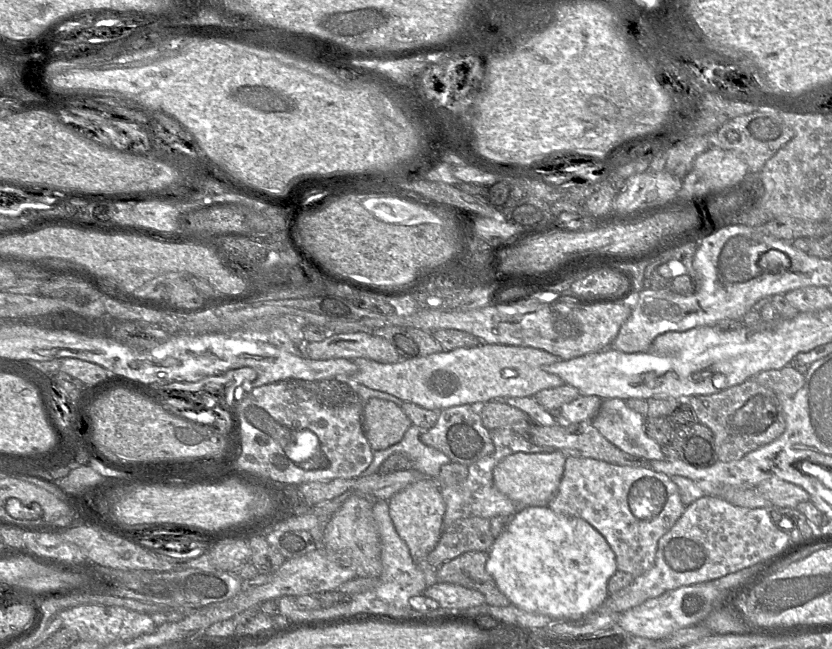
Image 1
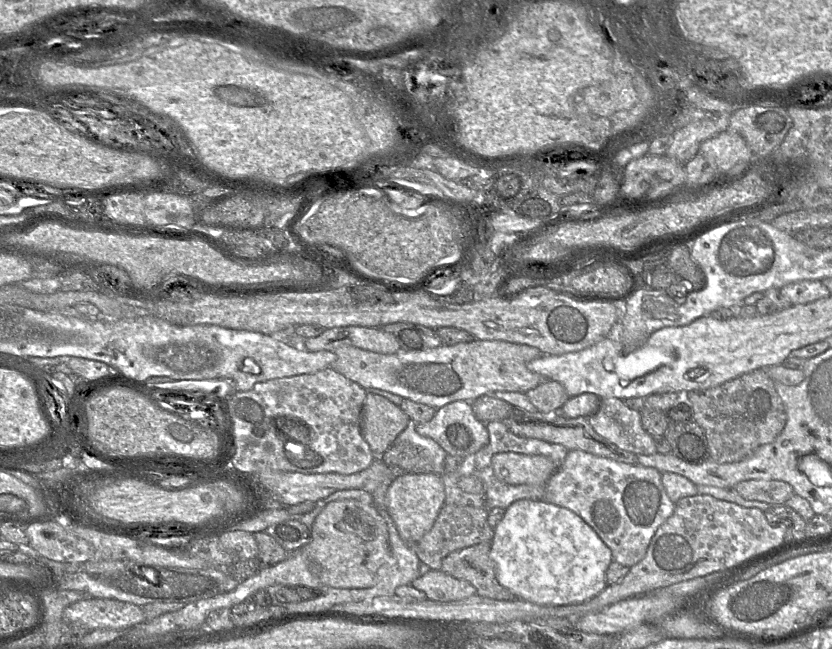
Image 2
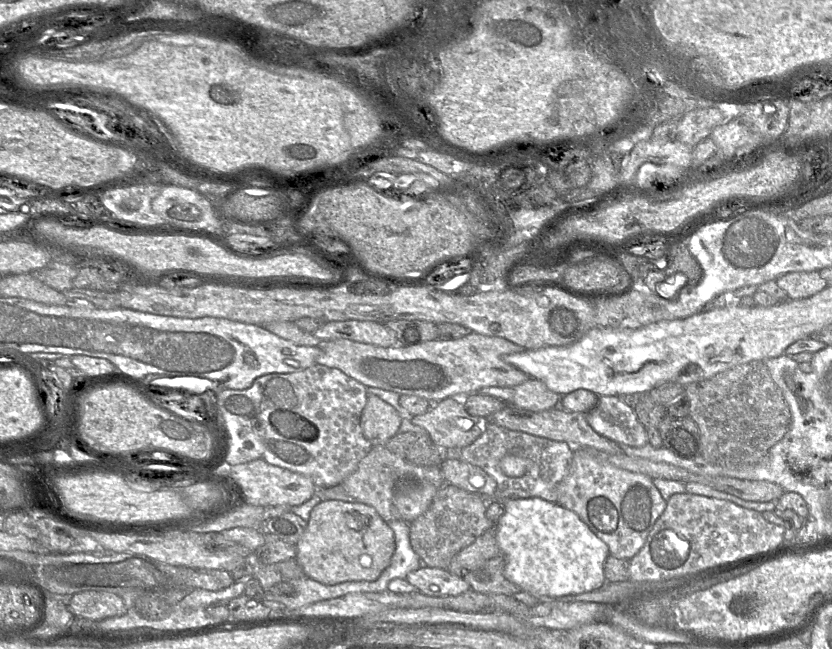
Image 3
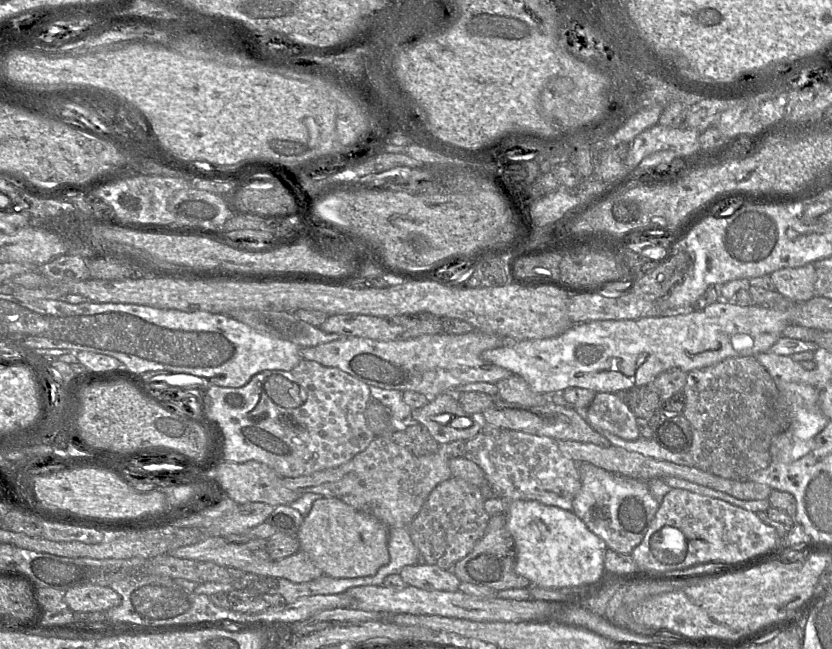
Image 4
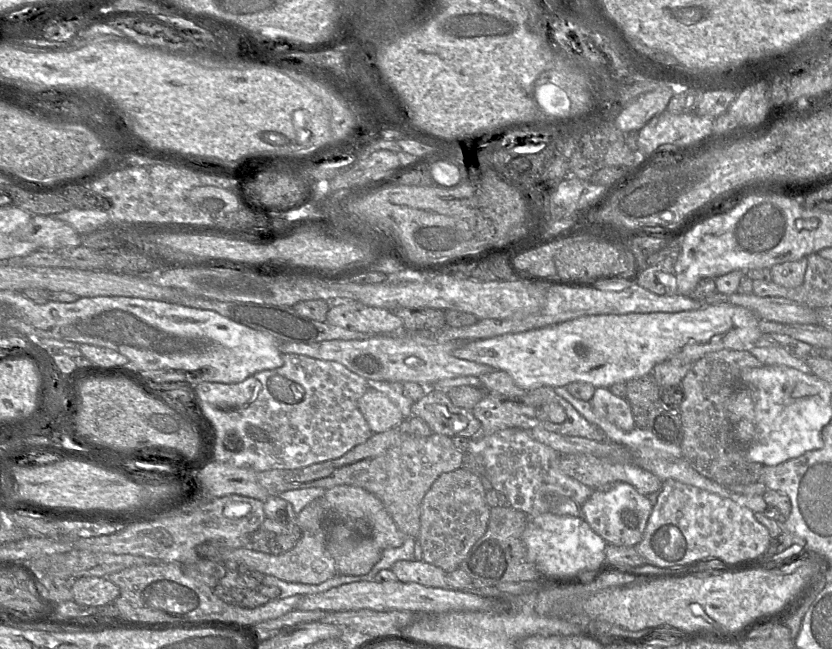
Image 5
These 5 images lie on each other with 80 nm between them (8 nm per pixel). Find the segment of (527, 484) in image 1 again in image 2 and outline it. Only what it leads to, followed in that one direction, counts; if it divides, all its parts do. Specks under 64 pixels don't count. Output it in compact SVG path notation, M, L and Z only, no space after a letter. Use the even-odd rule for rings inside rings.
M502 452L493 456L492 467L496 477L507 484L546 484L556 472L551 459L542 455Z

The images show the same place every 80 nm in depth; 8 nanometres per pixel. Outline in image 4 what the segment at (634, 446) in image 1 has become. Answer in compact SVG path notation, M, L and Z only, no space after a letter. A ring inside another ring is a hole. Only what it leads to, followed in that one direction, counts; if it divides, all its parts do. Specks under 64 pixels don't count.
M596 393L587 410L587 421L596 430L610 432L624 440L640 437L634 413L615 393Z

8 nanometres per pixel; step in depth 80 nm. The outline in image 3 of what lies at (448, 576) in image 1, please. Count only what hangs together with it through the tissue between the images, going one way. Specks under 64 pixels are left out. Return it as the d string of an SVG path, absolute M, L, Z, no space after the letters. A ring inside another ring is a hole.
M495 524L481 534L473 543L461 549L450 561L448 570L465 580L471 589L485 593L497 593L512 596L520 591L521 587L509 581L504 575L505 557L498 545Z

